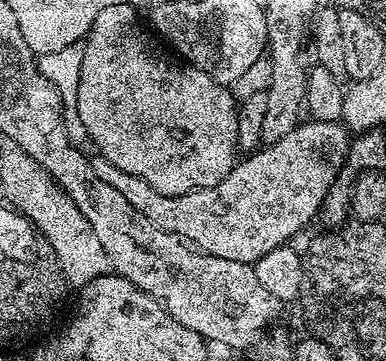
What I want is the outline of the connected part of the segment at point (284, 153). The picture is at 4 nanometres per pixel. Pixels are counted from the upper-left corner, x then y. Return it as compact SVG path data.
M304 121L295 126L293 132L289 132L289 136L240 157L229 172L229 176L225 176L225 180L221 180L216 186L194 190L188 194L157 192L143 178L117 168L108 158L102 156L96 157L93 165L97 176L105 180L105 184L113 184L113 188L117 188L117 192L121 192L121 196L125 196L129 204L133 204L142 214L149 216L149 220L153 220L153 224L157 224L161 229L186 240L205 254L212 254L225 260L237 260L244 264L254 264L271 249L290 243L292 241L290 238L298 230L305 229L314 218L317 218L325 196L331 191L339 169L348 156L347 137L349 131L346 125L339 122Z

